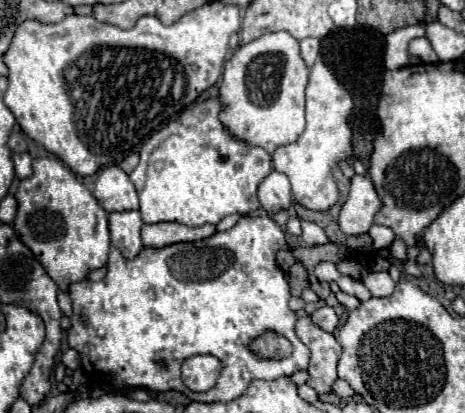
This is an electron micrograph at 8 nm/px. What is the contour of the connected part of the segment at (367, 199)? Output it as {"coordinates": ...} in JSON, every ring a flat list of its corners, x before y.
{"coordinates":[[356,175,350,181,348,203,342,205,338,225,346,235,362,235,368,233,374,225,374,217,380,213,380,195,376,193,372,181,368,177]]}

